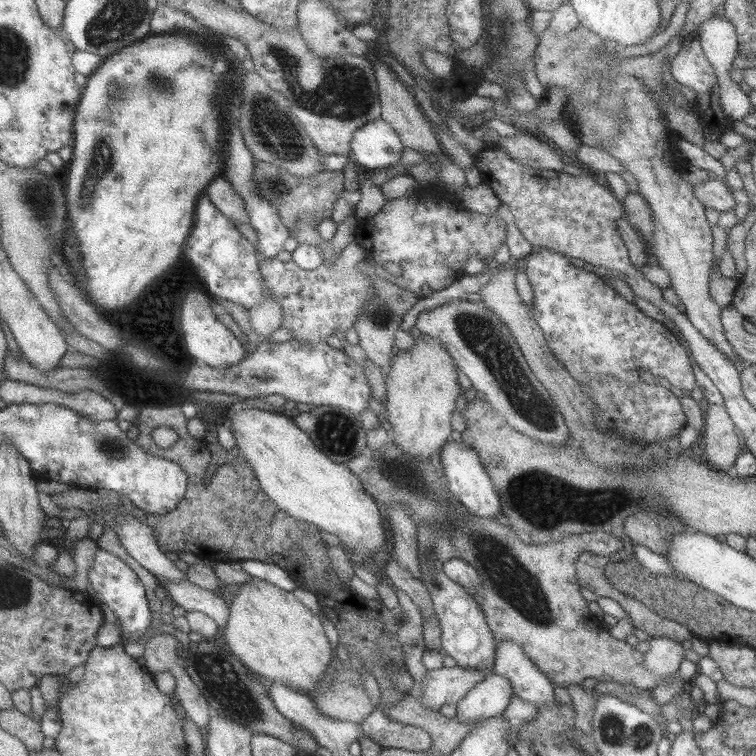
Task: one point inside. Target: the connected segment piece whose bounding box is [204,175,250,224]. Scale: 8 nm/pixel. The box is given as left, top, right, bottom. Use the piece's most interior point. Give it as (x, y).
(220, 191)

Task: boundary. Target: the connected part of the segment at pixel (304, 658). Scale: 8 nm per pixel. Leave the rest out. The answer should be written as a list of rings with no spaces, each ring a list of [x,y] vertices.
[[[252,577],[252,580],[241,584],[238,595],[233,597],[229,605],[229,610],[223,634],[230,650],[244,662],[253,675],[264,680],[284,681],[284,684],[308,695],[318,691],[319,682],[332,665],[330,658],[333,656],[318,614],[312,613],[300,603],[292,591],[282,590],[258,577]]]

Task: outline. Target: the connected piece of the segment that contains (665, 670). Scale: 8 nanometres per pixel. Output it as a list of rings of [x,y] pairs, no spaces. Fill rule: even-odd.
[[[652,637],[650,649],[644,653],[645,667],[654,674],[668,676],[678,672],[684,658],[681,643],[668,637]]]

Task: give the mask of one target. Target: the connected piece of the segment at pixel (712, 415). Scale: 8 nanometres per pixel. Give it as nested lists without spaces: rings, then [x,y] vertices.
[[[707,405],[704,424],[701,432],[705,444],[703,459],[714,470],[732,473],[738,456],[744,450],[742,438],[725,405]]]

